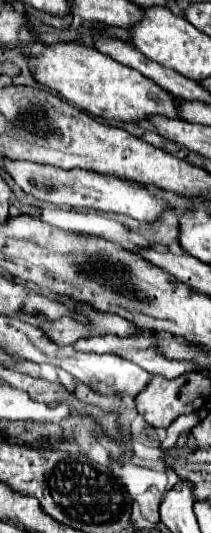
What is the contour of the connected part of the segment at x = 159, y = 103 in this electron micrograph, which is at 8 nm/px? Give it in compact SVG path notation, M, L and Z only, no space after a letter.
M78 43L48 45L38 57L30 59L30 69L40 85L50 87L72 105L96 117L102 117L104 121L136 123L146 121L154 115L180 119L176 109L176 97L172 93L168 93L136 69L120 65L118 61L110 59L94 47L84 47Z

